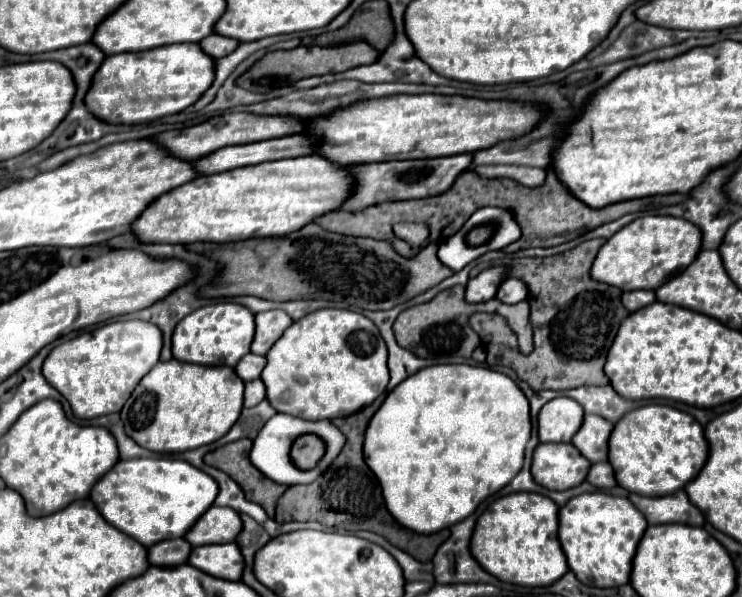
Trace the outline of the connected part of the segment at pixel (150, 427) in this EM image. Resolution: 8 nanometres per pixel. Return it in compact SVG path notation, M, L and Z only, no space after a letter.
M179 360L157 362L127 398L121 420L125 434L153 452L185 452L213 444L237 422L243 408L243 380L229 366L197 366Z

